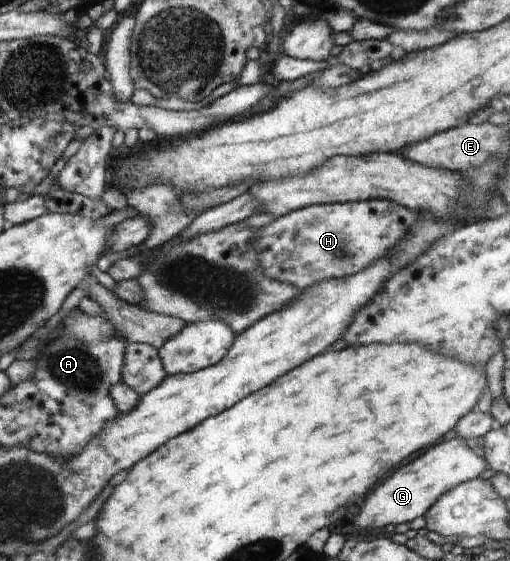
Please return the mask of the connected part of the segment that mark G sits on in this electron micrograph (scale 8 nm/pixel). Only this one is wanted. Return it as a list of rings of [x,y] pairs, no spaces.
[[[458,437],[441,442],[415,458],[411,464],[397,468],[385,482],[381,482],[371,496],[367,496],[359,516],[355,518],[357,528],[383,528],[387,524],[407,524],[418,517],[425,517],[431,506],[448,491],[463,482],[478,478],[489,468],[488,463]]]

